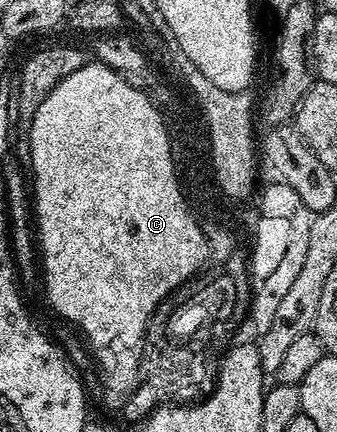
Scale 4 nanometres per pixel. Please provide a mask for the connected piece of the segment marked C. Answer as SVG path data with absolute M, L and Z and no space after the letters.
M91 60L83 68L71 72L71 76L63 79L47 95L43 104L39 104L29 133L33 173L31 202L35 207L35 234L39 239L39 258L43 263L45 294L65 322L75 318L81 326L88 329L88 334L94 334L101 342L135 337L139 333L139 324L144 323L153 302L159 302L161 294L165 292L176 291L180 282L187 281L200 266L206 265L208 256L207 244L201 245L201 233L197 231L197 226L193 226L193 218L189 218L187 214L185 222L185 206L177 206L177 188L169 190L169 162L161 162L161 121L153 118L153 110L148 110L152 104L154 99L146 91L135 89L102 62Z

